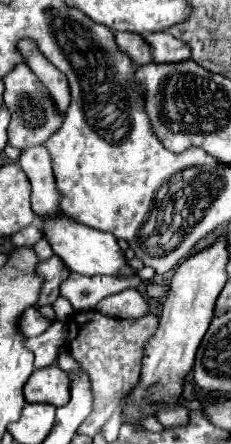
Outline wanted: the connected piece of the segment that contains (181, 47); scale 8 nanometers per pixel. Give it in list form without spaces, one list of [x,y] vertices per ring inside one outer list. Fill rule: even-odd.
[[[159,31],[159,33],[149,33],[145,35],[145,41],[151,47],[151,57],[155,63],[177,63],[177,61],[185,61],[189,59],[191,51],[189,47],[173,37],[171,33]]]

